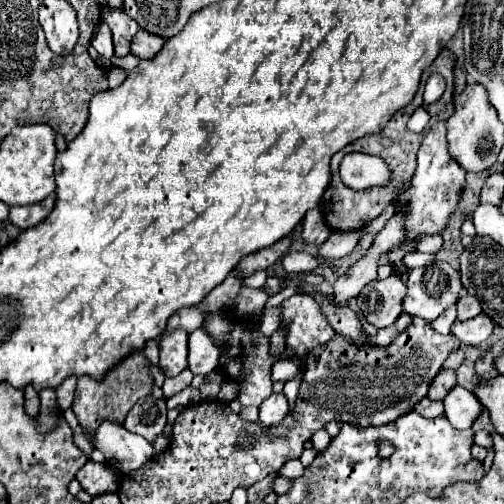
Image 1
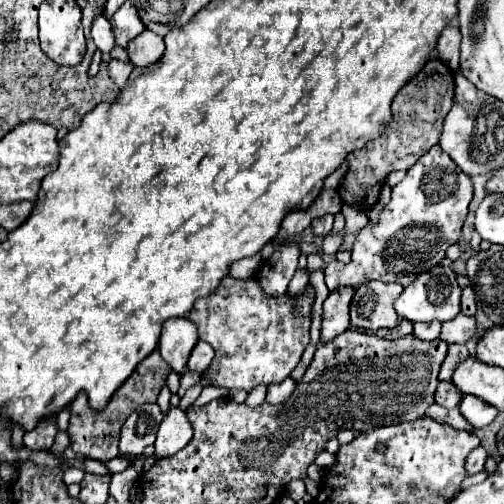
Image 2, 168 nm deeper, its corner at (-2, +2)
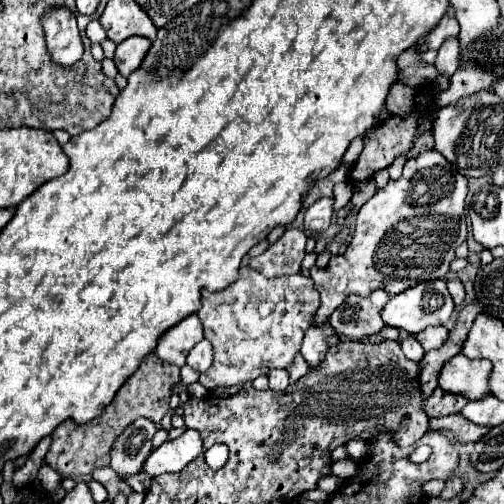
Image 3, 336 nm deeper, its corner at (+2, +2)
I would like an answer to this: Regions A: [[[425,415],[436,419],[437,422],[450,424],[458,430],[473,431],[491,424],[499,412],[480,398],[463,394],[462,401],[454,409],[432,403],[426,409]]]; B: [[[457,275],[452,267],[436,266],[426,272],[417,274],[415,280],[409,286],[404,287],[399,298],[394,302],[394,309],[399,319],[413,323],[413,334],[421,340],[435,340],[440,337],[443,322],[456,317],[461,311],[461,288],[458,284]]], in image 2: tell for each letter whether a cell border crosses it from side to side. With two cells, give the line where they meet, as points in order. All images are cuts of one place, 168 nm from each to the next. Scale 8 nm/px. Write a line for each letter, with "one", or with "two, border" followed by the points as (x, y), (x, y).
A: two, border (457, 406), (458, 412), (474, 429)
B: two, border (442, 322), (434, 319), (427, 322), (413, 323)

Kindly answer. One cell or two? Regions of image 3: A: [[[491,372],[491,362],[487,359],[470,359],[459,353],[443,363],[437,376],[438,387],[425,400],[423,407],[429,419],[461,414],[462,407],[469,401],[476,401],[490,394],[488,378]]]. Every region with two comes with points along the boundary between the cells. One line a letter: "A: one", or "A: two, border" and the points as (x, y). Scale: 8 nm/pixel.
A: two, border (438, 387), (452, 393), (462, 393), (469, 400)

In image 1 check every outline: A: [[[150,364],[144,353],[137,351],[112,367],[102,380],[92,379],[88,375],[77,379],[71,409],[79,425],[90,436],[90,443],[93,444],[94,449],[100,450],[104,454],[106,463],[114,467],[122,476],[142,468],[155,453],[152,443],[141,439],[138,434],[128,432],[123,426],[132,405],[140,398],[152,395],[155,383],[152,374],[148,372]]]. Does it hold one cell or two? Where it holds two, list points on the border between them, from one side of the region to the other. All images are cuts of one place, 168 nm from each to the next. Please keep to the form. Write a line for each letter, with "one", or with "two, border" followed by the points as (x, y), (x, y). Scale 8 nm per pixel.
A: two, border (122, 425), (114, 420), (105, 420), (90, 436)

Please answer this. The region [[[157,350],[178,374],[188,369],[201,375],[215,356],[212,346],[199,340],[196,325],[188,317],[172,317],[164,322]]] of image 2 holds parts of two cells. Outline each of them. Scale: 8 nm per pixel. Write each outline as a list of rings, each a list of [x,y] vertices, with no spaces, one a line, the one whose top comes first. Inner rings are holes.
[[[172,317],[162,325],[157,350],[171,370],[183,374],[198,341],[196,325],[188,317]]]
[[[199,340],[190,353],[187,362],[187,369],[192,372],[199,372],[200,375],[209,369],[215,353],[208,342]]]

